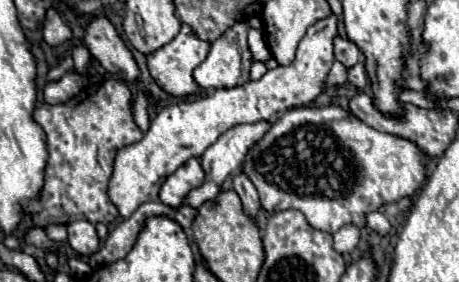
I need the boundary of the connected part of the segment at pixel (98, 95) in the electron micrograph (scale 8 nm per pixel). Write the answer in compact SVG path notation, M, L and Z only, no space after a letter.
M108 78L98 84L90 84L64 104L42 104L34 112L34 120L46 132L50 154L42 194L26 208L26 214L32 218L34 226L66 226L80 218L92 224L100 222L108 226L118 218L114 204L106 196L112 160L120 148L134 144L144 136L132 118L130 100L132 96L128 86L120 80Z

